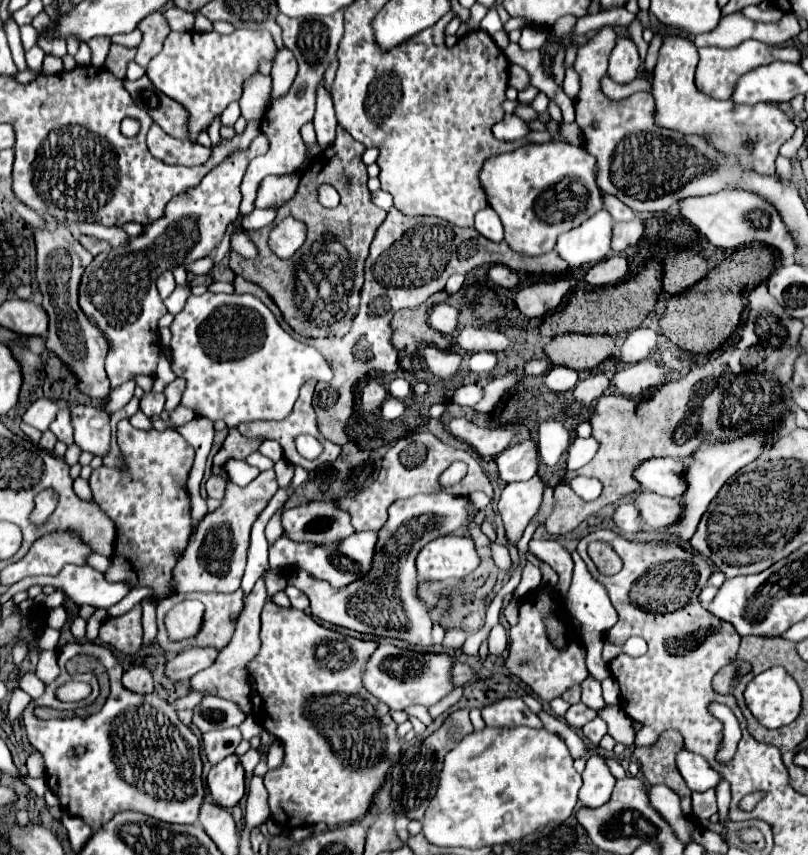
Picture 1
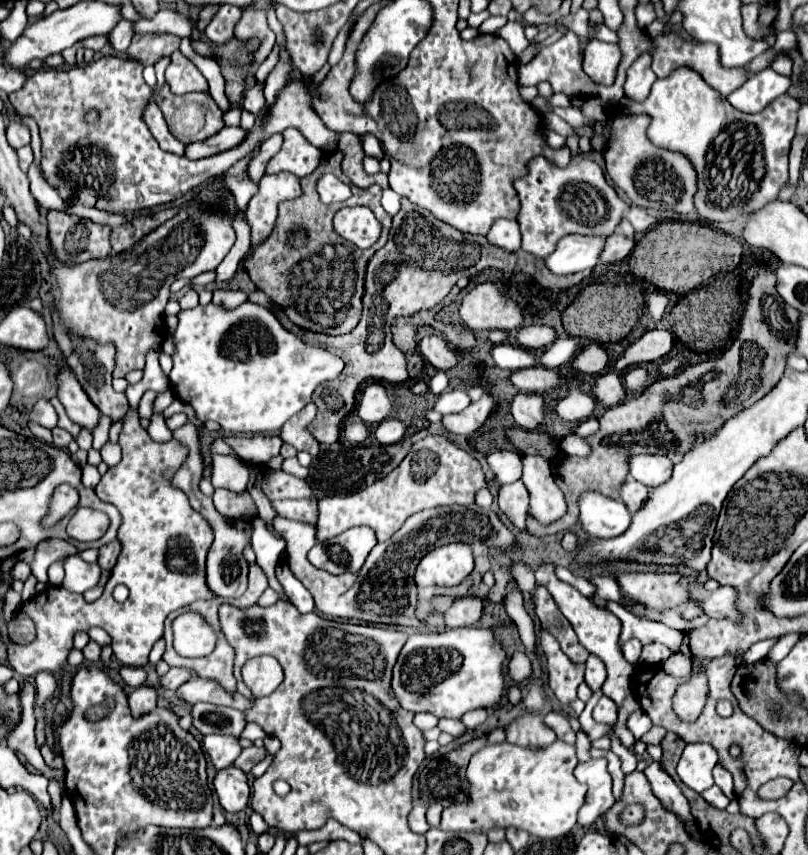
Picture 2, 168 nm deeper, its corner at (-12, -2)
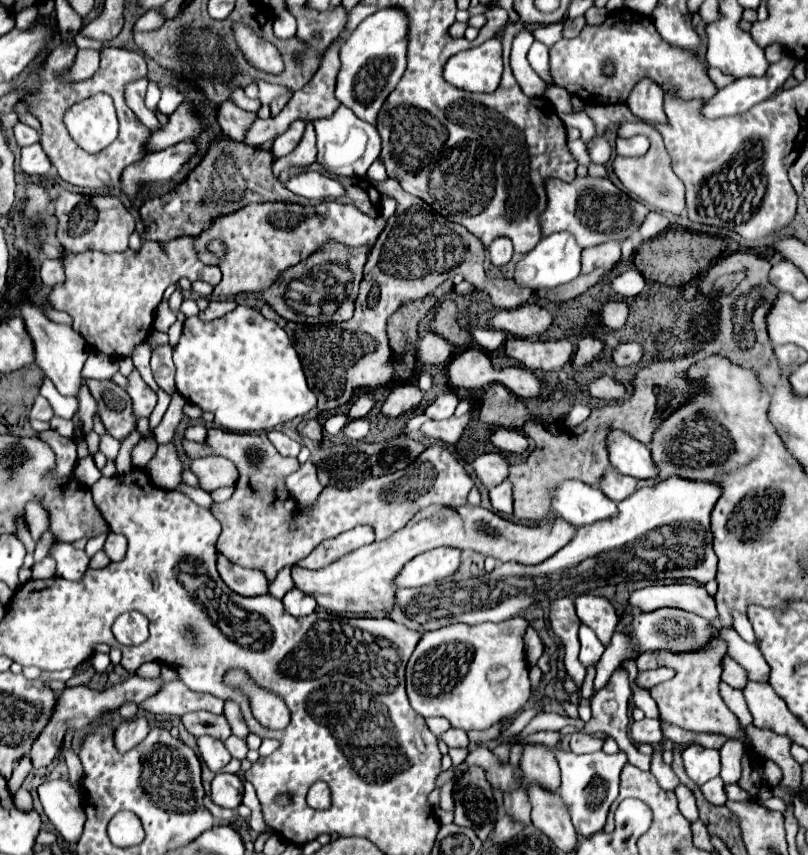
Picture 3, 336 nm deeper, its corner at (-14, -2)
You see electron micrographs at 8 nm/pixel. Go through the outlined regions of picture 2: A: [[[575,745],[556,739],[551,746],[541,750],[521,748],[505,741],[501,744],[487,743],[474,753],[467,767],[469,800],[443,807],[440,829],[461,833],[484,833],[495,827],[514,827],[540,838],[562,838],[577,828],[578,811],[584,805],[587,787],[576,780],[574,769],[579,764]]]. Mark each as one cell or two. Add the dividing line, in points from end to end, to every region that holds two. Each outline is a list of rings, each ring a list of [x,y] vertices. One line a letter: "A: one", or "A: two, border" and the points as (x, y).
A: one

